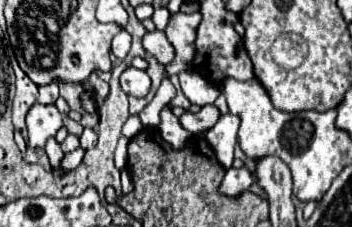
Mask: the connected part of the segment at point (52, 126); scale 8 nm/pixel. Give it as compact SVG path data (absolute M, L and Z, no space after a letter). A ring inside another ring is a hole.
M32 105L26 115L28 131L27 143L30 147L44 147L48 137L54 137L56 131L62 127L64 115L58 111L58 107L52 105Z

